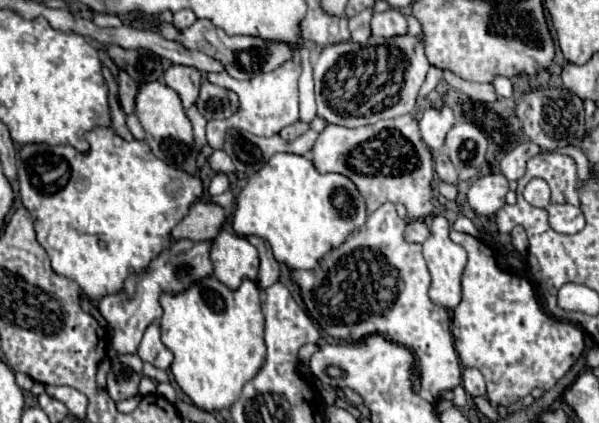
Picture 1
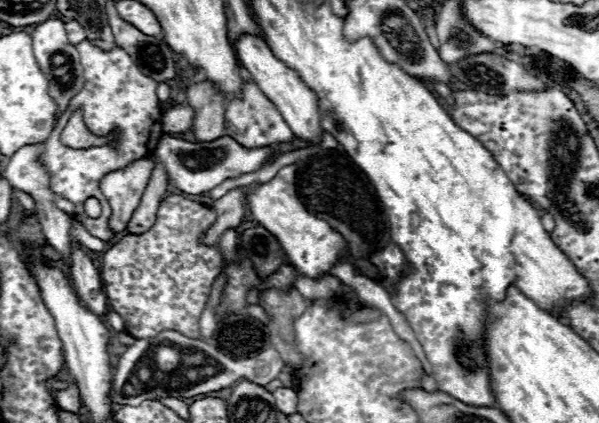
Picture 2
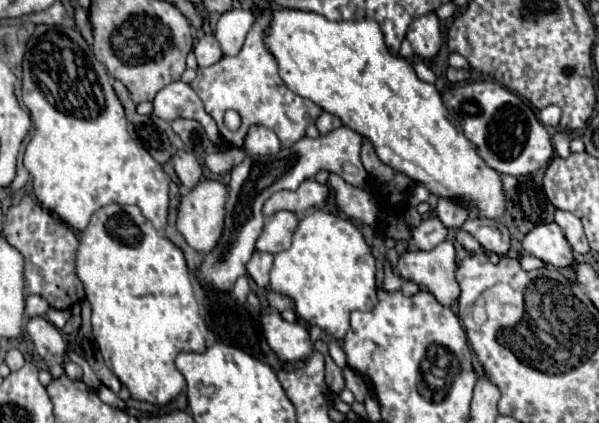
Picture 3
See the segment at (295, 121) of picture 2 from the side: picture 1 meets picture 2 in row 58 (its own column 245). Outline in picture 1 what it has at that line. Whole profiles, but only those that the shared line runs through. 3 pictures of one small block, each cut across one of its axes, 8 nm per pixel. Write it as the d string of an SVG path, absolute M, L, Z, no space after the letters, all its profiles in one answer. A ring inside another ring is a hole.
M222 230L218 238L212 240L210 258L214 264L214 276L230 290L238 290L246 278L256 280L260 258L246 238Z

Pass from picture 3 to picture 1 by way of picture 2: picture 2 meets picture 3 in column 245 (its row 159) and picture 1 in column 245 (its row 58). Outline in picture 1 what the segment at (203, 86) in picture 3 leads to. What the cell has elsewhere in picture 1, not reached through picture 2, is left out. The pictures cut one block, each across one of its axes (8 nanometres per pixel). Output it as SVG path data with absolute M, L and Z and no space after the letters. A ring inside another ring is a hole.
M288 60L282 66L278 66L276 70L258 74L250 80L234 80L226 72L208 74L208 82L236 92L238 102L240 102L240 106L238 106L236 114L232 114L232 118L208 122L208 128L206 128L208 144L214 150L222 150L226 132L230 128L238 128L238 130L244 130L244 132L250 132L256 136L274 136L282 128L294 124L298 120L298 78L300 78L300 62L294 62L294 60Z

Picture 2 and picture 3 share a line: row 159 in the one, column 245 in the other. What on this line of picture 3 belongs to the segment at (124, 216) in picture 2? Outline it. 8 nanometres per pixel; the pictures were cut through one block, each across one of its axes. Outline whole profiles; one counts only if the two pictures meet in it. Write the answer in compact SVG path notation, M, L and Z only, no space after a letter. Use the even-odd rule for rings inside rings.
M254 126L244 142L244 152L246 154L256 154L256 156L268 156L268 154L276 154L276 150L280 150L282 144L278 140L278 136L264 128L264 126Z

